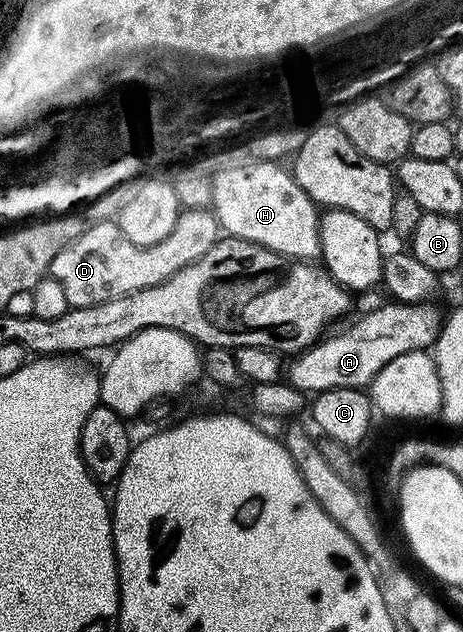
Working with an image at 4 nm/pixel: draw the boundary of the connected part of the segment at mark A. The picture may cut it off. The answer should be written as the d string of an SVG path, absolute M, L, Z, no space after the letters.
M389 302L359 319L351 318L351 323L343 331L338 331L335 335L327 334L301 352L291 369L288 369L290 385L303 393L319 393L340 387L366 389L381 367L394 357L410 350L426 351L433 348L444 320L442 315L438 316L433 302Z

